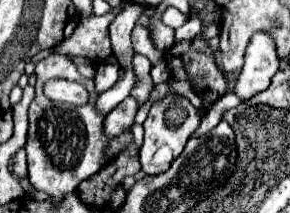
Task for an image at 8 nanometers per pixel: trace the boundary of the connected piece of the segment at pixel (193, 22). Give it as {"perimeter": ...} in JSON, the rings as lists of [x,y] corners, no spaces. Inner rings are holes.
{"perimeter":[[[190,17],[180,29],[176,29],[176,41],[194,39],[200,33],[202,33],[202,21],[200,21],[200,17]]]}

